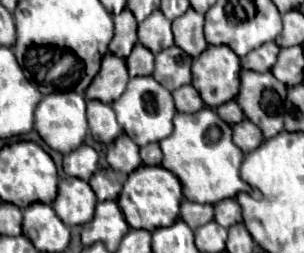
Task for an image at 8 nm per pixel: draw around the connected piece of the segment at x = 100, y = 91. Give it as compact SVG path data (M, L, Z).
M106 54L102 60L102 68L92 80L92 84L86 90L86 98L96 98L100 102L112 104L116 98L122 96L128 84L128 70L124 58L116 58L114 54Z

